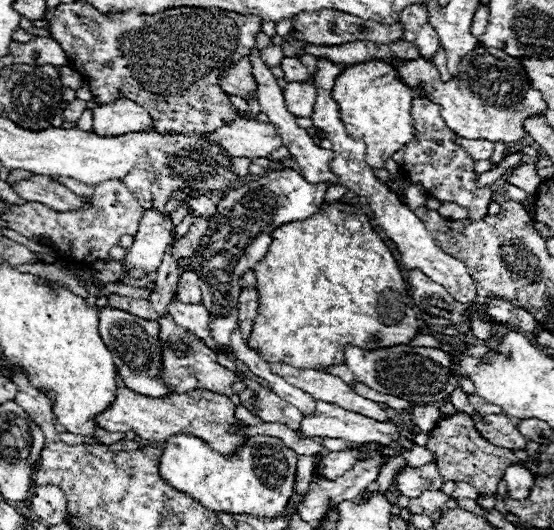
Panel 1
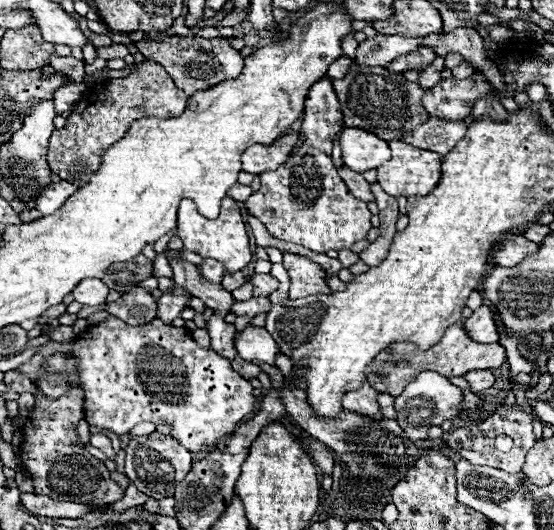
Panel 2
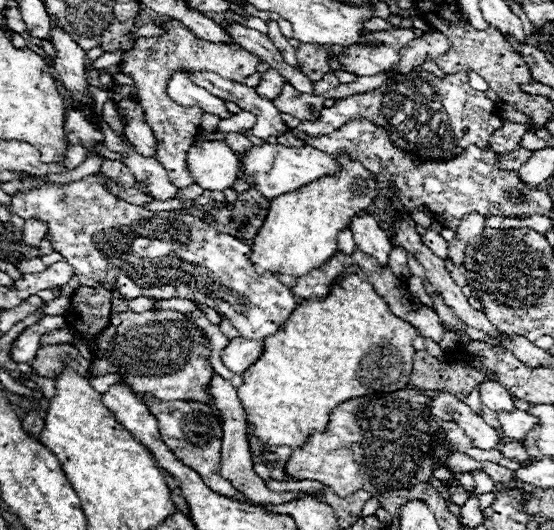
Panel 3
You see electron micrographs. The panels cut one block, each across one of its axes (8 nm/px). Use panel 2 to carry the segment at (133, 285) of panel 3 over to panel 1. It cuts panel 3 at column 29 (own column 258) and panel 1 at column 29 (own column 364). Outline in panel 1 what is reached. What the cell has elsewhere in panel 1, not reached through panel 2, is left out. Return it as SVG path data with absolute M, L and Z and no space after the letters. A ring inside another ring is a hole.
M106 180L106 182L100 182L100 184L96 186L94 196L92 196L92 198L84 198L84 200L90 204L90 208L82 208L82 210L78 210L78 212L66 212L66 214L58 214L58 212L46 208L44 204L36 204L36 202L28 202L28 204L24 204L24 206L10 206L10 204L6 204L6 206L10 208L10 214L2 214L2 218L8 222L8 226L10 226L12 230L16 230L18 234L22 234L22 236L26 236L26 238L34 238L34 236L36 236L36 238L40 238L40 236L50 238L50 240L54 242L56 252L58 252L62 258L74 260L74 264L78 264L78 266L80 266L80 264L82 264L82 266L90 266L90 264L94 264L96 260L106 260L106 258L108 258L108 250L118 244L118 238L120 238L120 236L124 236L124 234L134 236L134 234L136 234L138 224L140 224L140 218L142 218L142 214L144 214L144 208L142 208L142 206L136 202L136 198L128 192L128 188L124 186L122 180Z

